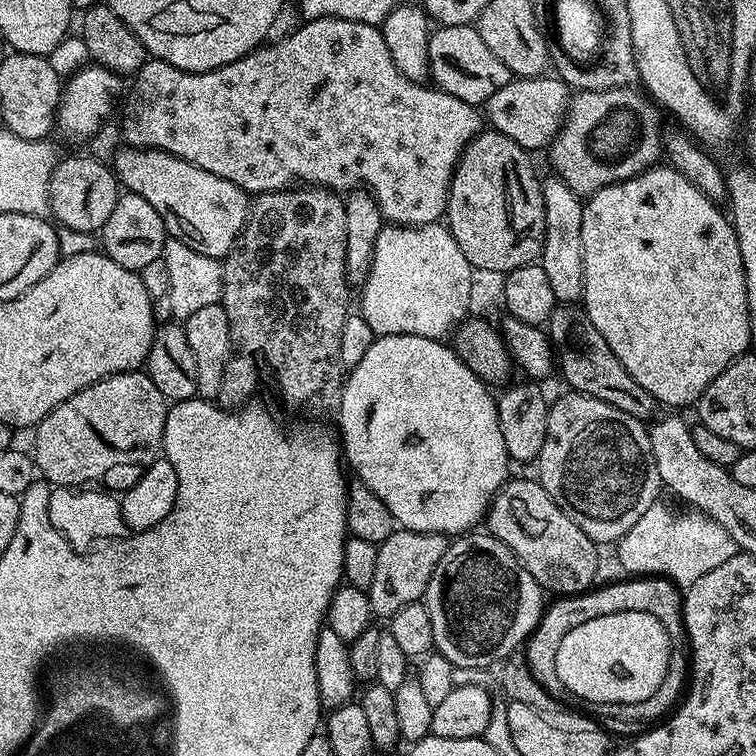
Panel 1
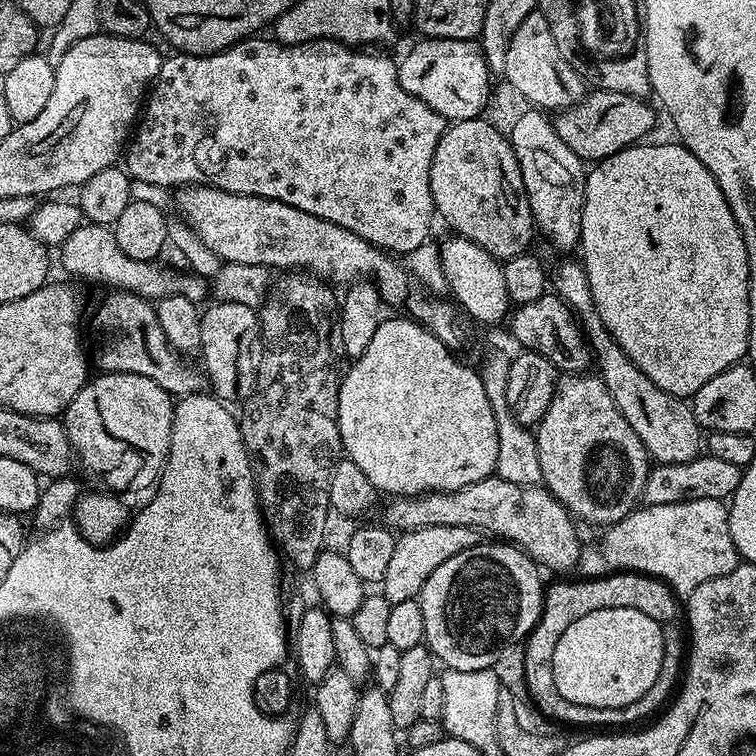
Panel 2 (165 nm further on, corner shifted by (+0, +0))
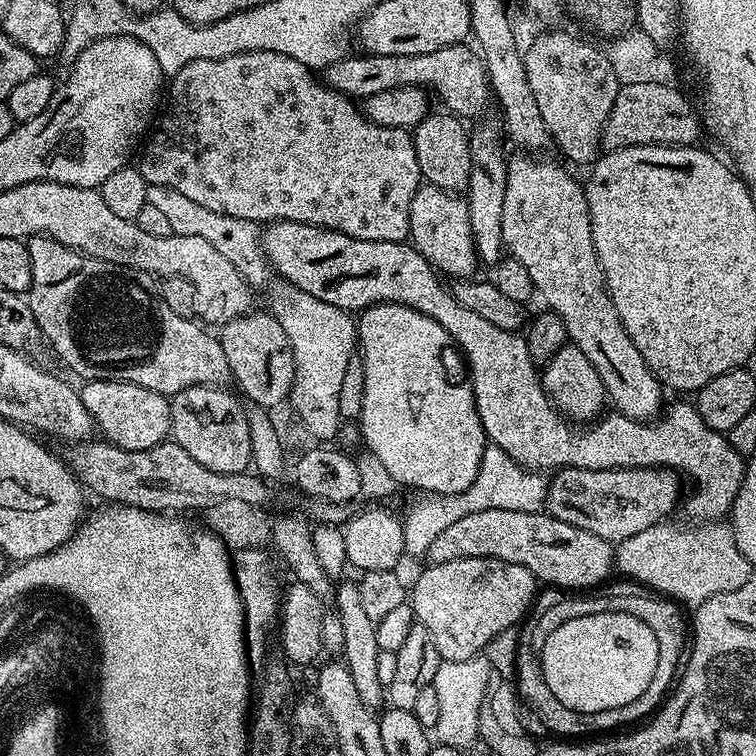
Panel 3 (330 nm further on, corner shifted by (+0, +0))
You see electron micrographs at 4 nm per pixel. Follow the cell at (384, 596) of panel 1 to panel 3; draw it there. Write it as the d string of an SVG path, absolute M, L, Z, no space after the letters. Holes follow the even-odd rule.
M478 510L478 514L466 514L466 518L458 518L434 542L430 542L427 559L433 564L454 562L462 558L490 558L510 562L514 566L522 566L530 570L537 581L553 584L556 588L574 588L570 590L592 590L608 575L614 572L614 548L602 538L590 534L586 530L578 530L570 526L570 522L558 522L558 518L549 516L547 511L523 512L522 510Z

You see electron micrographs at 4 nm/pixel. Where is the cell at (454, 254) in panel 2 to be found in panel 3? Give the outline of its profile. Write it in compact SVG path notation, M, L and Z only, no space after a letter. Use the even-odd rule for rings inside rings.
M427 182L421 183L420 189L414 194L414 202L410 202L410 230L408 235L412 247L417 248L422 254L422 258L426 258L426 262L430 262L437 273L443 274L445 277L468 278L475 273L472 271L478 268L476 247L470 230L470 210L467 199L463 195L448 192L444 188Z

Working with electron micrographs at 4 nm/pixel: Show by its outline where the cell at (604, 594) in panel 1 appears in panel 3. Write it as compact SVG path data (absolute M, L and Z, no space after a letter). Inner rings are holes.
M536 658L521 659L517 663L514 684L518 689L518 696L523 707L527 711L529 708L553 732L553 737L588 738L591 737L588 736L591 732L608 732L611 728L625 727L624 729L627 729L629 726L636 726L647 721L664 703L677 676L677 668L658 668L658 670L654 670L654 678L650 678L650 686L646 686L646 690L642 690L642 694L638 698L634 698L634 702L630 702L626 706L618 706L614 710L602 710L601 712L575 712L570 710L570 706L562 706L562 702L558 702L558 698L554 698L554 694L550 694L550 686L546 686L546 678L540 669L540 661Z

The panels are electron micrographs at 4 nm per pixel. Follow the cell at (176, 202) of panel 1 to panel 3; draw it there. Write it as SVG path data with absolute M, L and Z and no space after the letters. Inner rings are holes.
M289 220L271 221L263 229L262 243L264 255L267 256L275 275L277 272L281 276L281 281L293 284L298 290L312 294L314 298L328 302L331 306L363 310L374 304L401 304L426 314L426 318L434 318L434 322L438 322L438 326L446 330L449 341L453 345L457 344L468 359L468 372L472 375L472 393L485 437L502 450L506 450L506 454L510 454L510 458L514 458L514 462L518 462L523 468L670 468L677 474L683 474L685 477L688 475L690 479L696 480L696 493L688 500L688 512L693 516L693 521L720 522L731 513L736 495L744 484L746 460L736 453L734 446L730 446L725 433L715 432L713 428L706 426L695 403L669 403L662 418L655 422L631 420L619 414L604 414L591 426L577 426L561 416L552 405L552 399L544 391L537 361L533 360L528 349L527 339L520 332L502 330L502 326L486 322L486 318L474 314L474 310L466 310L466 306L462 306L462 302L454 298L451 287L411 243L350 238L350 234L342 234L333 228L319 228L316 224Z

